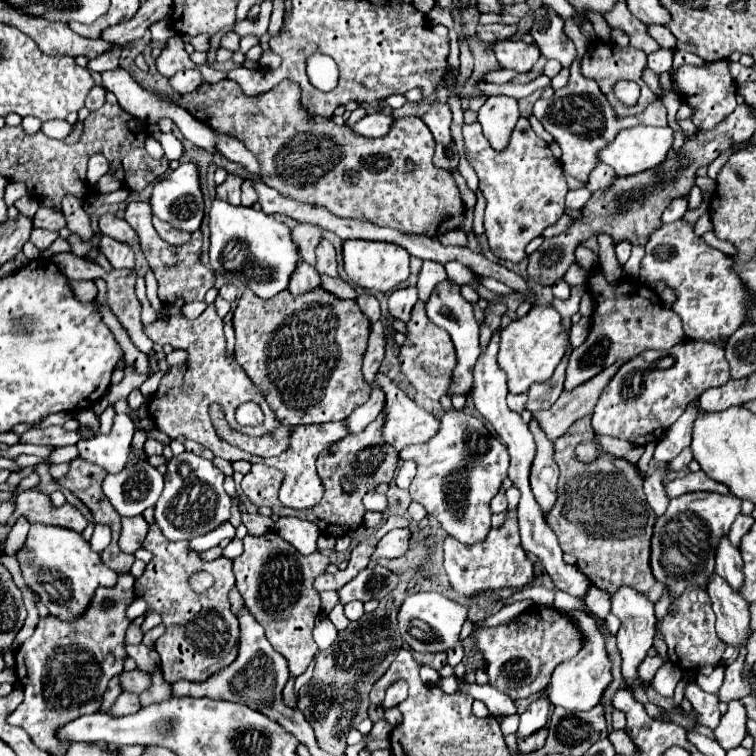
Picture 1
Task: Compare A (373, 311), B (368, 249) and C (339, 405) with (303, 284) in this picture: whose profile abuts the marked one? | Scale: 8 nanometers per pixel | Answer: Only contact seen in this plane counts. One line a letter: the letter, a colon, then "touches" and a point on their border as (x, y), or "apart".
A: apart
B: apart
C: touches (302, 293)

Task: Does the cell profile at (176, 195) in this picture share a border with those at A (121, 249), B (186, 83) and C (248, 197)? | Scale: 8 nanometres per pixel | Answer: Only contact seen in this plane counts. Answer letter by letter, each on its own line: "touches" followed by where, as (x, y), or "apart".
A: apart
B: apart
C: apart

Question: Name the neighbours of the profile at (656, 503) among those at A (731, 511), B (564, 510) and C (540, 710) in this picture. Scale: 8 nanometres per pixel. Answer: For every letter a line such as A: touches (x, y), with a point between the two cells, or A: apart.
A: touches (666, 508)
B: touches (646, 499)
C: apart

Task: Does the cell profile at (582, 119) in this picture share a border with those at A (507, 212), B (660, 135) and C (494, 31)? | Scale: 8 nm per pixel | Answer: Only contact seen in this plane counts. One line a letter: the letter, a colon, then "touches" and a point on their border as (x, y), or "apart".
A: touches (562, 166)
B: touches (624, 129)
C: apart

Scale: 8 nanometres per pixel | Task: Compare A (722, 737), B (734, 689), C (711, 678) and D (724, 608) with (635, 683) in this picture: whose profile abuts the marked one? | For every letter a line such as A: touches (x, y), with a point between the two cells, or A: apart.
A: apart
B: apart
C: apart
D: apart

